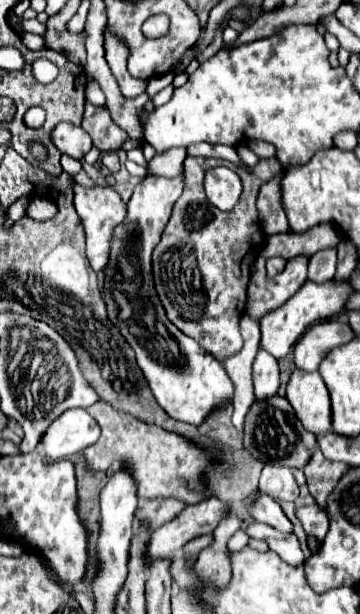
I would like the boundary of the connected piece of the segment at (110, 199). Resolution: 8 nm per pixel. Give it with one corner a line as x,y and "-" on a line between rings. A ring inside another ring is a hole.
74,186
74,206
78,216
82,218
82,226
86,230
86,254
90,260
90,266
94,272
102,272
104,266
108,264
108,250
112,242
114,228
120,226
126,218
126,202
118,196
118,192
112,186

